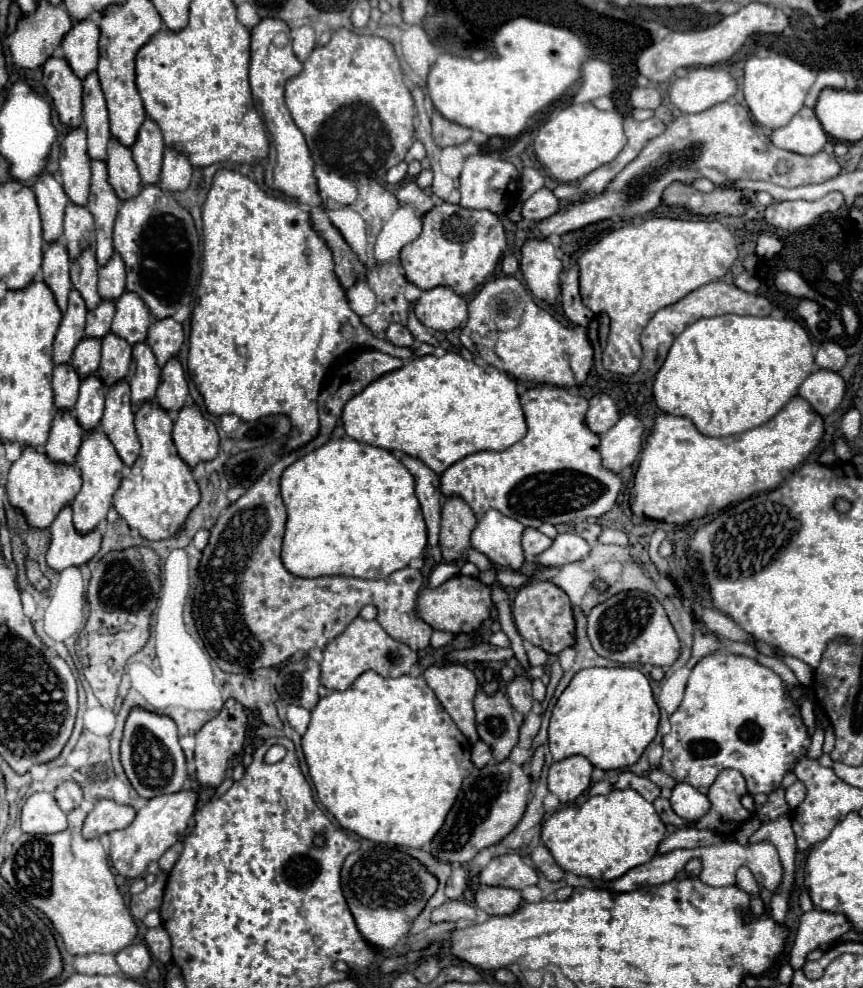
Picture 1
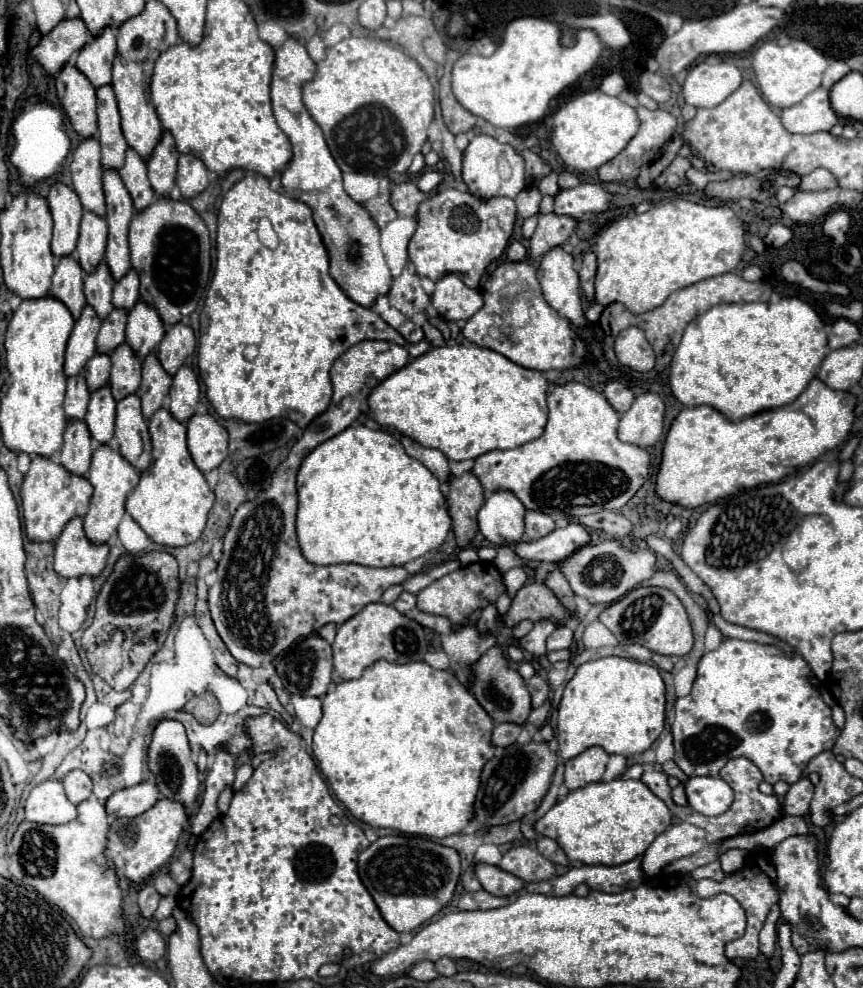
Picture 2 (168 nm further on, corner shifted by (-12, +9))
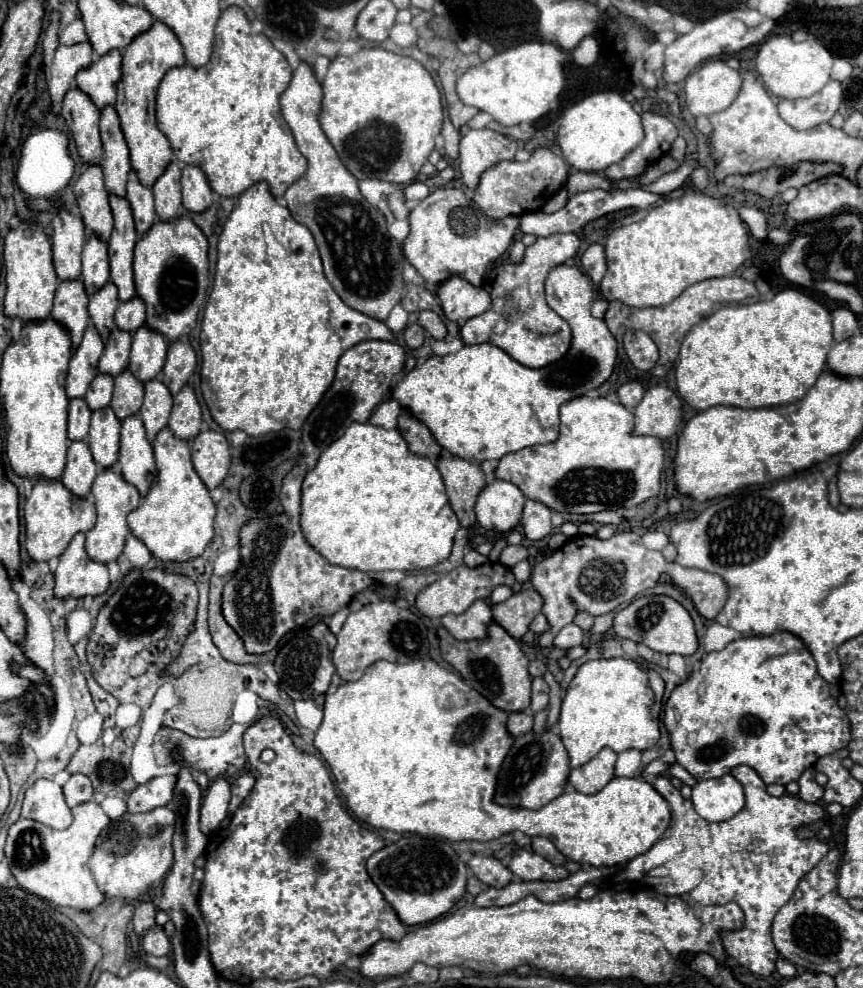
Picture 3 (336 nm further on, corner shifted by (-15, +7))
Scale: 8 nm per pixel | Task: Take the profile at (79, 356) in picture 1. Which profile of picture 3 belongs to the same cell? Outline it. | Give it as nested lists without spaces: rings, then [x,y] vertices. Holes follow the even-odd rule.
[[[97,373],[87,389],[87,405],[91,405],[91,411],[103,409],[103,405],[111,403],[113,395],[113,377],[105,373]]]

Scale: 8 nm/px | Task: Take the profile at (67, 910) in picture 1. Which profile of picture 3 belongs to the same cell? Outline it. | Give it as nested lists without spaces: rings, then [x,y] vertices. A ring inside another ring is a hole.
[[[81,773],[71,775],[69,781],[63,785],[63,793],[65,793],[67,805],[75,807],[73,809],[75,819],[71,827],[57,831],[37,821],[21,817],[17,823],[9,827],[5,857],[21,889],[41,899],[47,899],[59,907],[71,907],[71,909],[89,913],[105,901],[105,895],[95,885],[95,879],[91,877],[87,863],[89,863],[89,857],[93,855],[99,833],[109,825],[109,817],[105,815],[99,803],[91,801],[93,787],[89,777]]]

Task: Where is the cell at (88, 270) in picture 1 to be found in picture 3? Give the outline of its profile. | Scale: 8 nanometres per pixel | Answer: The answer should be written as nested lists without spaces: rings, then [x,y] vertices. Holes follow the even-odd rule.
[[[111,281],[89,297],[89,317],[105,341],[107,333],[111,333],[111,329],[115,327],[113,313],[119,307],[119,303],[121,301],[117,295],[117,287]]]

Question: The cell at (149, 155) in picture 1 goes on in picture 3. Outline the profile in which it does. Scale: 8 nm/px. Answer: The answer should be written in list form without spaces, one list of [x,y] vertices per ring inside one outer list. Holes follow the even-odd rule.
[[[171,161],[165,173],[151,185],[151,191],[155,195],[155,211],[163,221],[169,221],[171,217],[177,217],[177,209],[181,205],[181,185],[179,185],[179,165],[177,161]]]

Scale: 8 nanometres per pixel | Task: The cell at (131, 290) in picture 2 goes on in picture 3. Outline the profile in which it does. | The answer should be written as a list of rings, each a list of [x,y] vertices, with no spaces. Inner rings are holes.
[[[137,295],[131,297],[129,301],[123,301],[115,311],[115,325],[119,329],[127,329],[133,333],[143,323],[145,323],[145,303]]]

